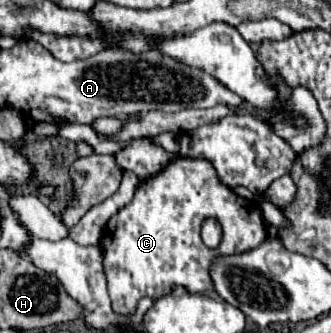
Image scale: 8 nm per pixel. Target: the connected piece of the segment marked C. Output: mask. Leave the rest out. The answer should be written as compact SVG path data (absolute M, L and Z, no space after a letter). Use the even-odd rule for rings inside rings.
M174 159L168 163L164 171L158 175L146 179L140 183L134 199L130 205L120 209L106 225L106 231L100 239L100 247L104 253L104 271L108 277L108 293L112 299L112 309L116 313L132 313L136 303L142 297L158 299L166 291L170 291L172 285L182 285L190 293L204 293L206 289L212 289L210 283L210 263L214 255L232 255L234 251L248 251L250 247L256 247L266 239L262 215L258 211L258 205L252 201L246 201L232 193L230 187L226 187L218 175L214 175L214 167L206 163L204 159ZM204 219L216 219L222 227L222 241L220 247L214 251L202 243L200 229Z

